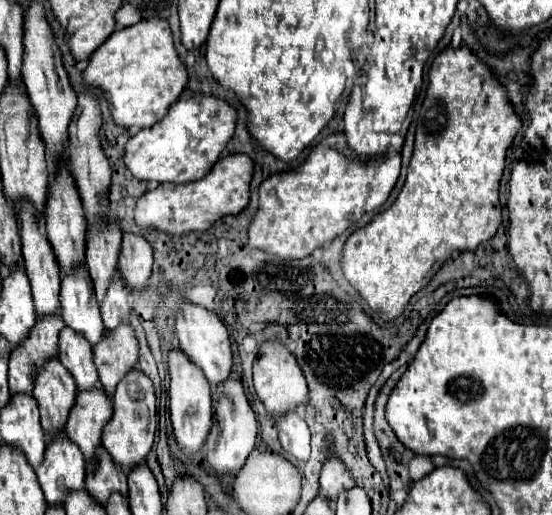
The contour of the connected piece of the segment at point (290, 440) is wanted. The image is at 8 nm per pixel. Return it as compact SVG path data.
M286 413L286 417L278 421L278 437L282 449L290 453L294 459L310 459L310 431L300 413Z

